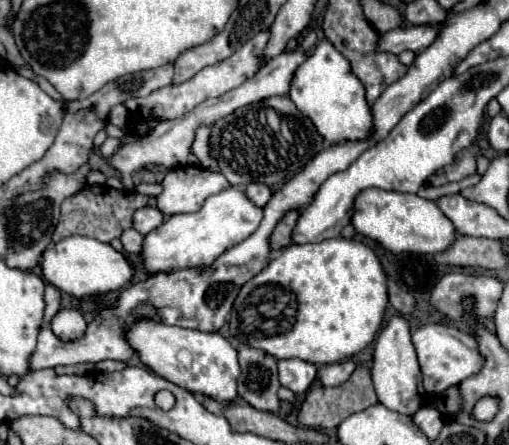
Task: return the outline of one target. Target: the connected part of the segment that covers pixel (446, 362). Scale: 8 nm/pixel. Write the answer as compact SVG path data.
M429 323L421 325L413 331L411 341L415 345L421 373L423 373L423 385L427 393L441 393L451 385L459 385L469 375L477 373L483 365L483 357L479 355L477 341L471 333L461 331L457 327L445 325L445 323Z

